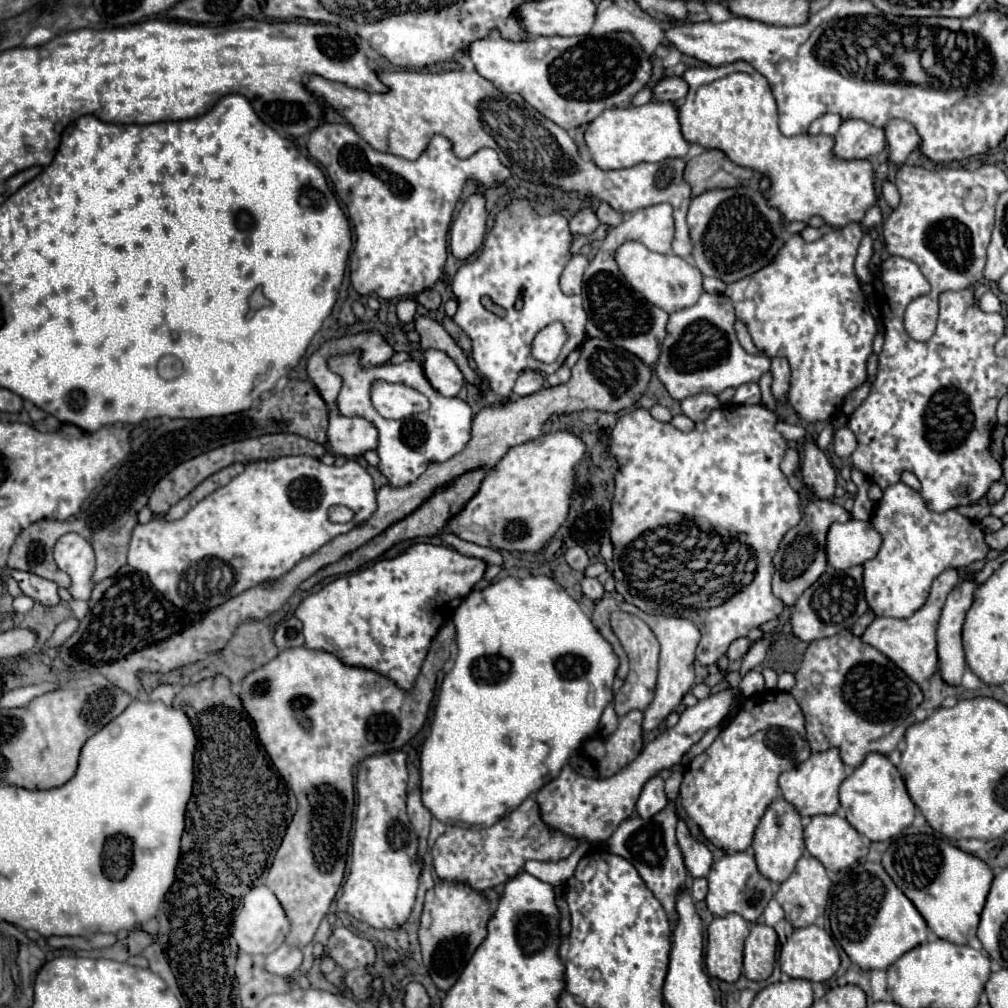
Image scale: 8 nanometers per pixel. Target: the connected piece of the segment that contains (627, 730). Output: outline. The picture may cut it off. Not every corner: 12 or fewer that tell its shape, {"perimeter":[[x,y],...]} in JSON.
{"perimeter":[[629,711],[607,739],[585,743],[599,777],[627,767],[643,747],[641,711]]}

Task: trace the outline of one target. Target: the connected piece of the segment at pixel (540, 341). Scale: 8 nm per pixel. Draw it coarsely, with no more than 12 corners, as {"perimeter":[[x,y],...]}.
{"perimeter":[[551,323],[535,335],[533,357],[559,355],[567,333]]}

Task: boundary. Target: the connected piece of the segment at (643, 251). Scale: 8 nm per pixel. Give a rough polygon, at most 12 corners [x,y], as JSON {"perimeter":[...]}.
{"perimeter":[[625,241],[623,277],[667,313],[695,305],[699,269]]}

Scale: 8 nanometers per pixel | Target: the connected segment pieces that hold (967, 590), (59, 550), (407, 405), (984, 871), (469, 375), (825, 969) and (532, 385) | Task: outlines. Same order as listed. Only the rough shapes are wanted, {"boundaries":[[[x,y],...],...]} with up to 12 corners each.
{"boundaries":[[[961,581],[939,619],[937,653],[945,683],[959,685],[965,671],[961,627],[977,589]],[[79,535],[61,537],[55,561],[71,577],[69,593],[87,601],[95,571],[93,547]],[[377,381],[371,401],[385,419],[429,407],[419,391]],[[935,835],[881,861],[929,929],[975,937],[993,871]],[[417,317],[421,349],[447,353],[465,381],[479,385],[467,355],[449,333],[429,317]],[[795,929],[781,947],[789,977],[827,981],[839,969],[828,931]],[[523,371],[513,393],[525,397],[541,391],[543,375]]]}

